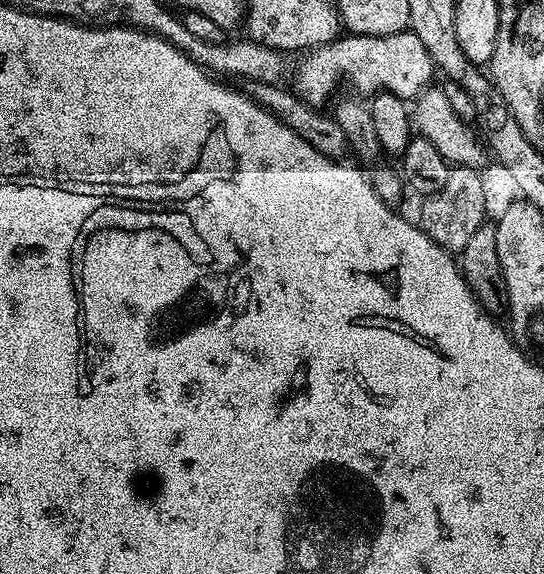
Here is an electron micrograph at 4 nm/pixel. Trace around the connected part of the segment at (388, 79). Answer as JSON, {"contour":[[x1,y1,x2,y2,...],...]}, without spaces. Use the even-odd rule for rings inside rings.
{"contour":[[410,30,388,36,345,34,332,44,320,44,319,47,310,49,303,58,295,72,293,88,306,104,312,106,323,106,321,104,334,94,335,87,343,79,347,79,356,88,356,93,392,92,411,102,432,87,431,75,436,75,437,72,429,50,421,46,421,38,417,38,417,34]]}

